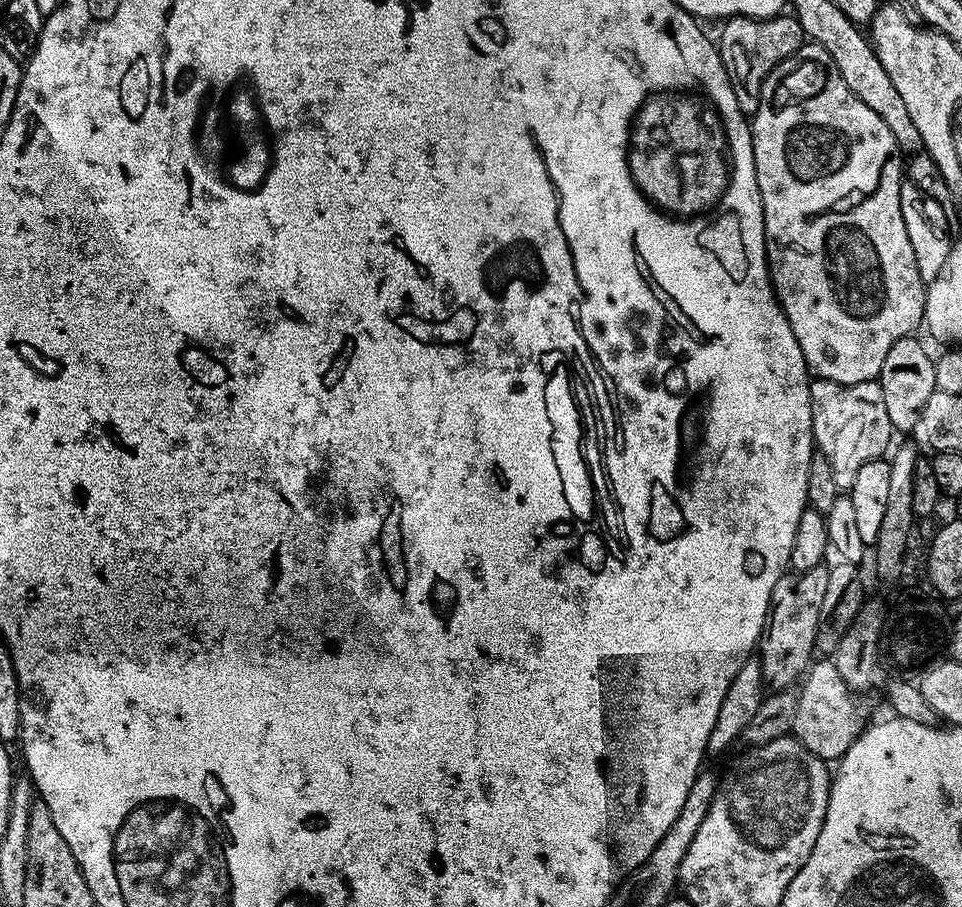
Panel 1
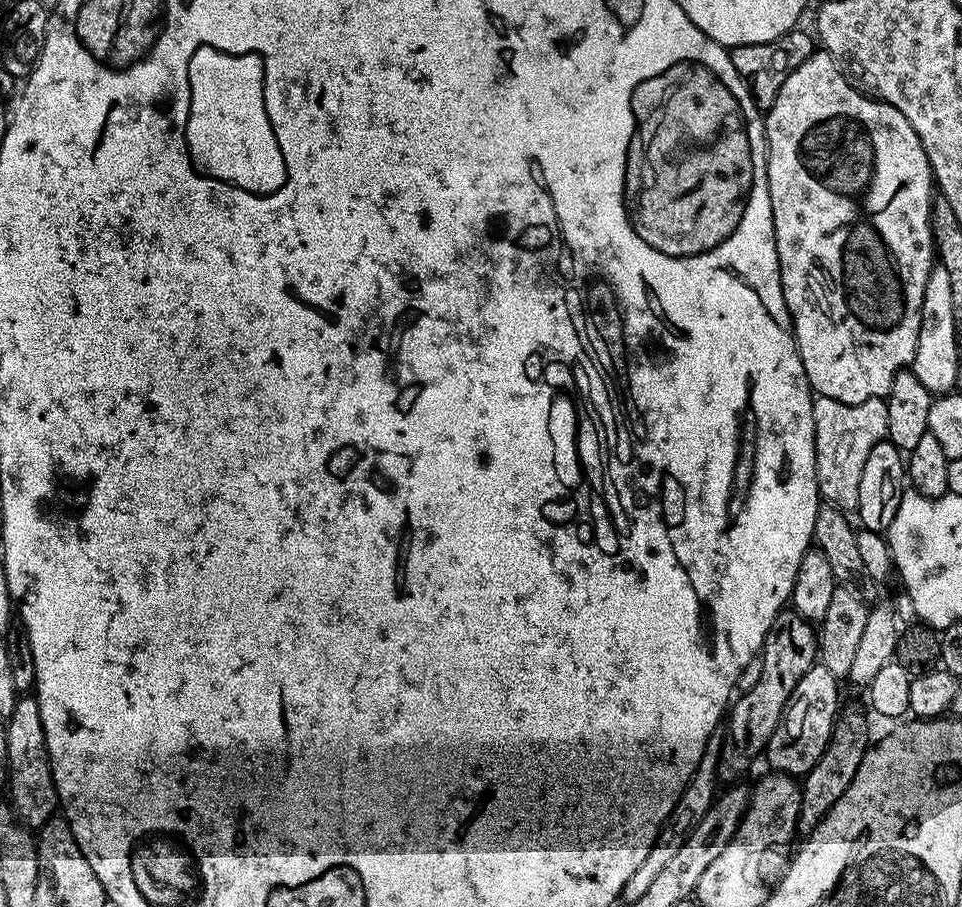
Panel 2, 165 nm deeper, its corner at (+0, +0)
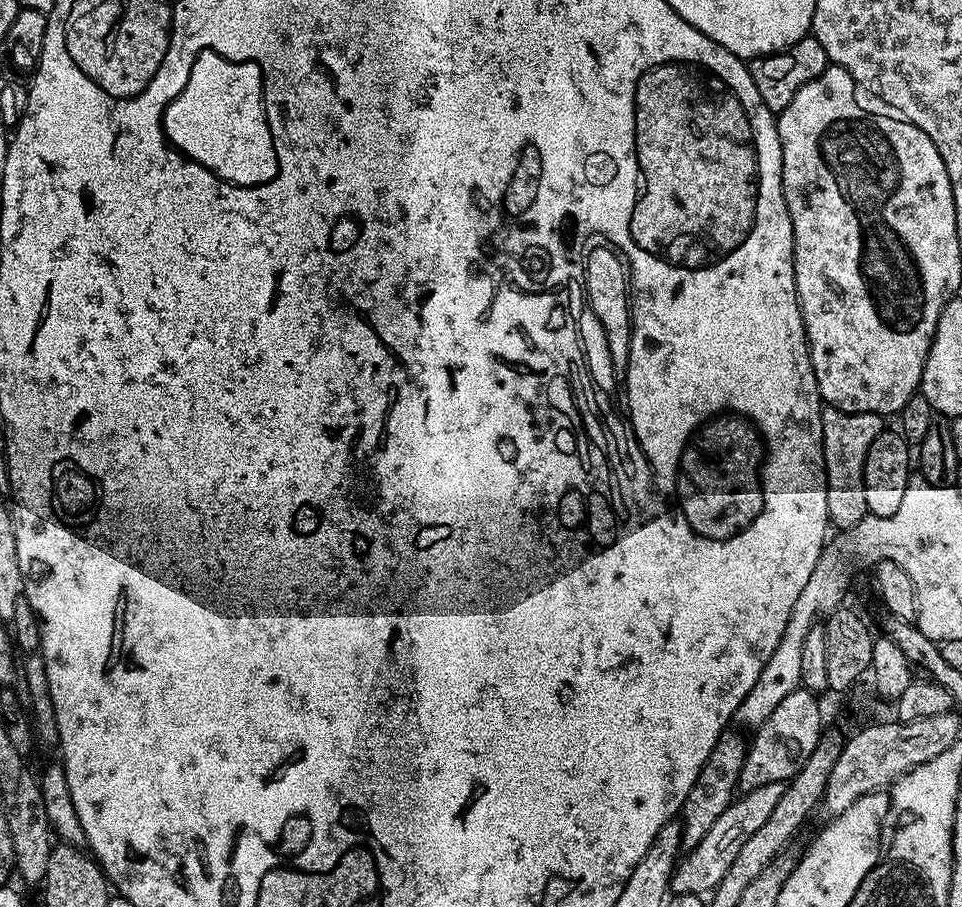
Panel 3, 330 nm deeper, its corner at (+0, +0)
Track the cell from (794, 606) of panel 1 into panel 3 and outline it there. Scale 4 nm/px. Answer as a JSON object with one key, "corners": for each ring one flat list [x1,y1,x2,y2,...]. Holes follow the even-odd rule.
{"corners":[[726,730,718,738,714,750,710,750,710,758,702,766,694,786,690,786,690,794,686,794,686,802,680,808,679,821,682,830,680,839,681,849,687,850,698,846,702,838,706,838,710,826,718,822,722,810,730,806,738,792,740,775,742,774,742,762,746,762,749,741,743,740,738,733,733,730]]}

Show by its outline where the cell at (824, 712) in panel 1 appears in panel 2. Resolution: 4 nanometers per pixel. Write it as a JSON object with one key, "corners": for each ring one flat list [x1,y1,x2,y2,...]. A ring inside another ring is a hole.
{"corners":[[818,662,813,664,810,670,806,670,806,674,802,674,802,682,794,686,788,705,784,708,782,718,766,749,766,761,768,760,772,767,769,769,773,773,803,778,814,766,814,762,822,758,838,715,836,684,838,677,830,674,830,670,826,670,826,666]]}

